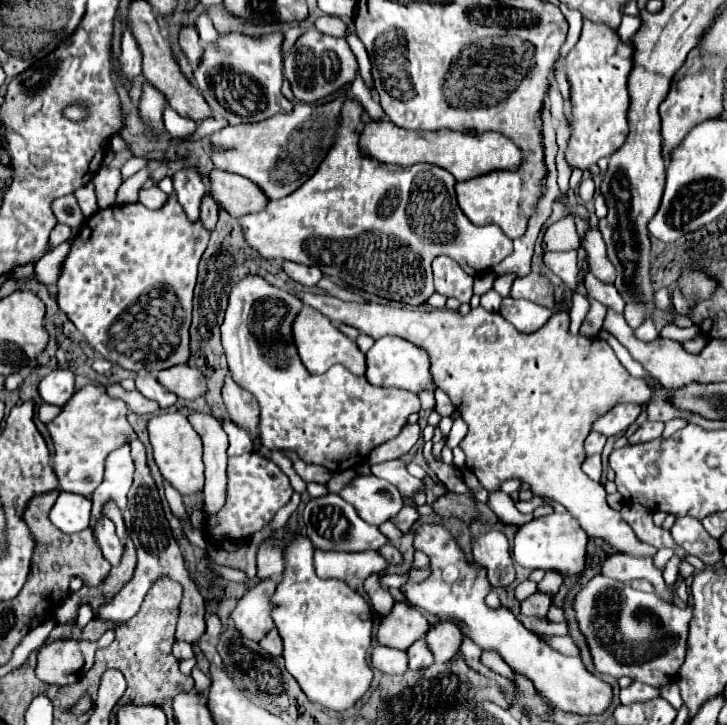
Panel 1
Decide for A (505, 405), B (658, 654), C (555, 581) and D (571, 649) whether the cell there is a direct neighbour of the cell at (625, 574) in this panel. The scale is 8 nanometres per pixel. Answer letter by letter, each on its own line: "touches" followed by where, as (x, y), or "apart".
A: touches (637, 555)
B: touches (615, 579)
C: apart
D: apart

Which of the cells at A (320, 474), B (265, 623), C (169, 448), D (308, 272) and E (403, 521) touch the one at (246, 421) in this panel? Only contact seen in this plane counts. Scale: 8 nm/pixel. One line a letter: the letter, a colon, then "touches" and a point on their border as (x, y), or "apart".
A: apart
B: apart
C: apart
D: apart
E: apart

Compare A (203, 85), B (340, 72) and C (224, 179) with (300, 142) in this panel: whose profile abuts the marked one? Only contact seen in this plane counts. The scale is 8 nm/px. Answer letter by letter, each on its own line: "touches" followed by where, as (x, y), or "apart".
A: touches (264, 119)
B: touches (319, 102)
C: touches (247, 179)

